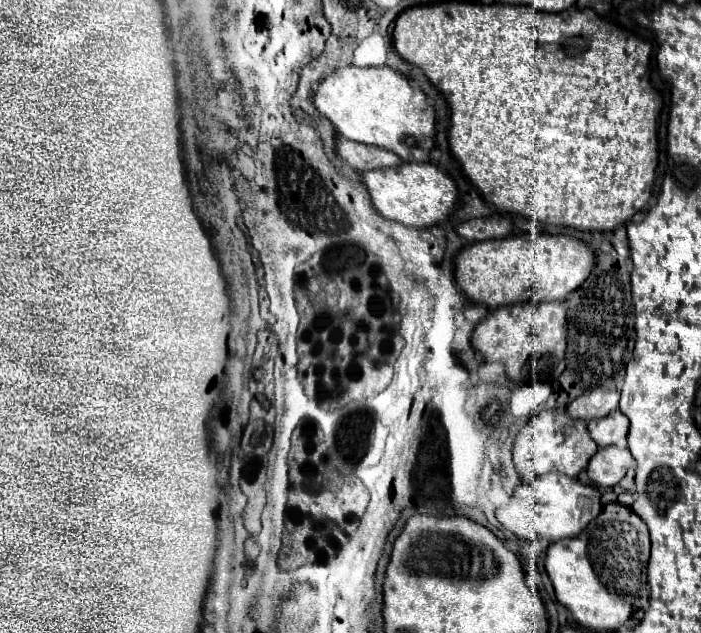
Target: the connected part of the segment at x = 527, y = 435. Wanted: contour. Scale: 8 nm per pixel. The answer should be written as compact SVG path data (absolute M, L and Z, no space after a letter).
M543 410L517 434L513 444L513 464L523 482L529 482L529 476L543 476L549 472L561 472L573 478L589 464L589 458L595 452L597 444L589 436L583 420L573 420L565 412Z

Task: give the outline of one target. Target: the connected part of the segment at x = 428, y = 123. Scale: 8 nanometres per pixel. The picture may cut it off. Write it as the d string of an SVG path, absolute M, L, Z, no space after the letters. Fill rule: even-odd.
M359 66L337 68L333 74L329 74L317 86L317 90L313 94L313 104L319 110L319 114L325 116L335 126L335 132L341 138L391 150L403 162L427 162L429 160L429 152L433 148L433 138L435 138L435 110L427 102L427 98L421 90L411 88L411 84L407 82L405 76L401 76L399 72L395 72L387 66L381 66L381 68L359 68Z

